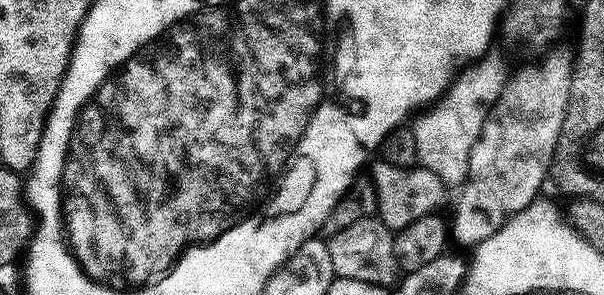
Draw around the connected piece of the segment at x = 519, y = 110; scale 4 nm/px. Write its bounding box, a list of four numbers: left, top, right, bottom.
[449,47,573,246]

